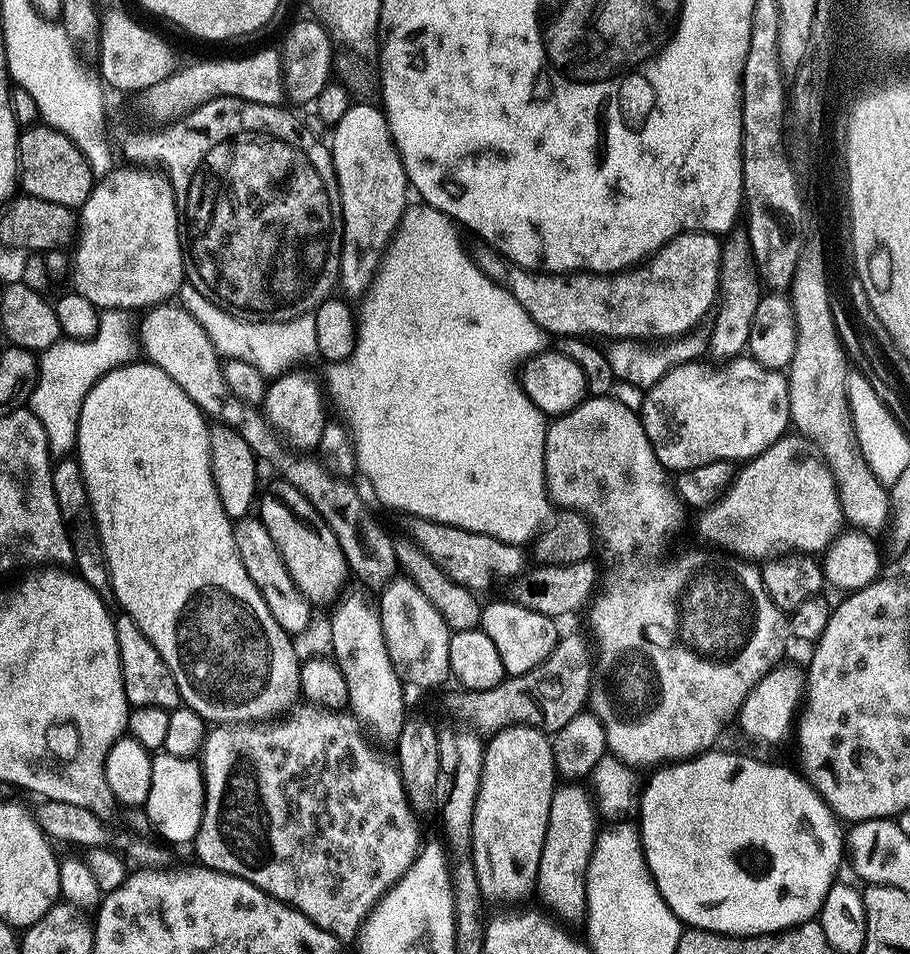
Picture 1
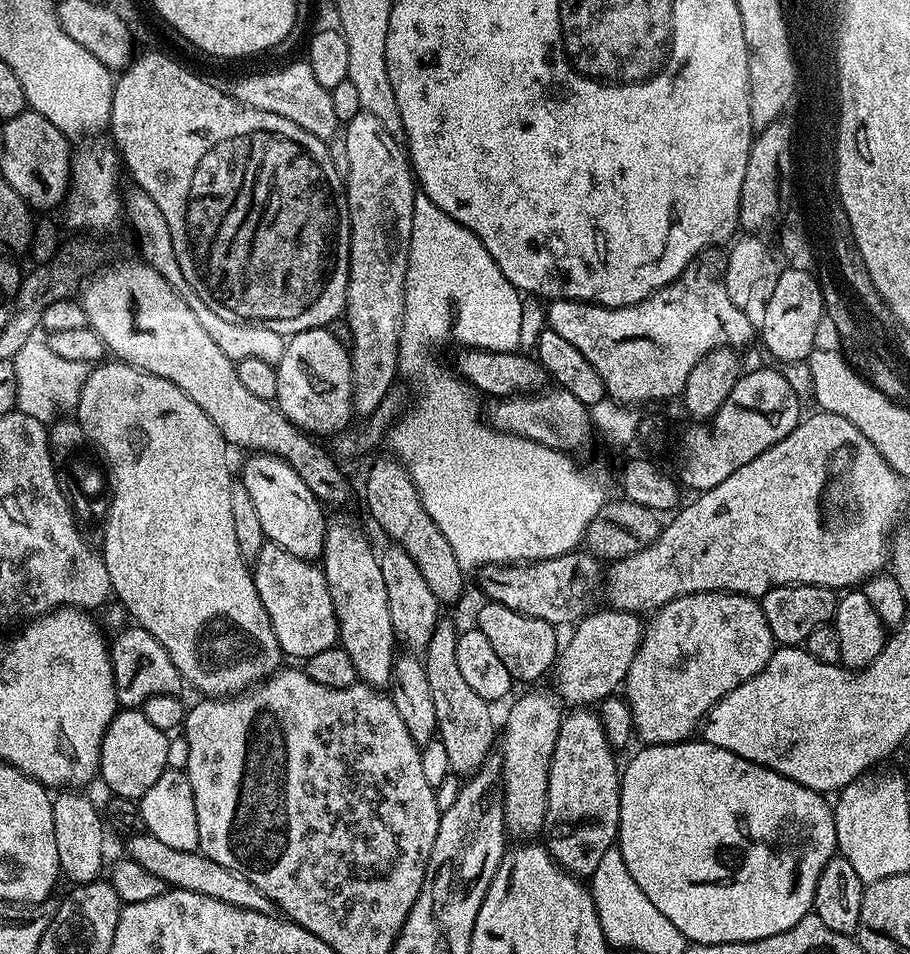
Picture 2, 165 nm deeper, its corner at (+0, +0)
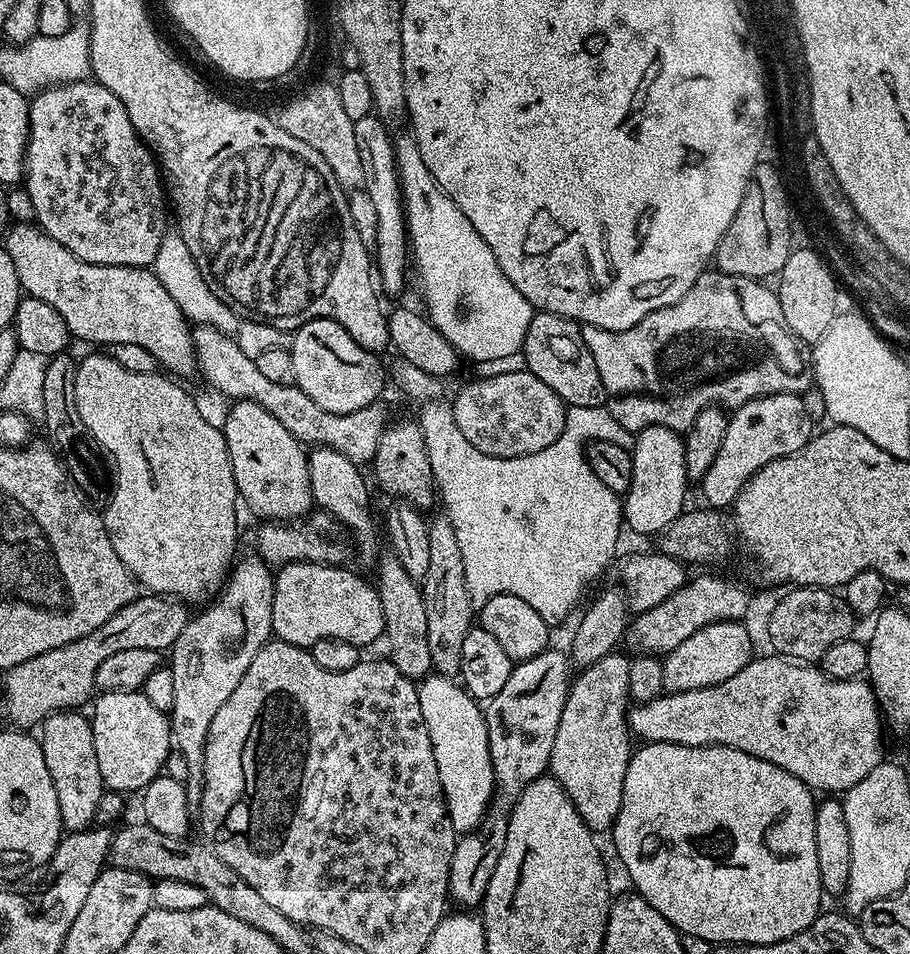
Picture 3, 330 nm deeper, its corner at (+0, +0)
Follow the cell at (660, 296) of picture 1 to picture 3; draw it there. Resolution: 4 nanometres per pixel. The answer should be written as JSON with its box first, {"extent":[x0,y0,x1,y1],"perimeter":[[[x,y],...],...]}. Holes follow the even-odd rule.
{"extent":[580,270,810,434],"perimeter":[[[705,270],[678,303],[646,314],[646,318],[642,318],[638,326],[630,326],[630,330],[611,332],[598,326],[583,325],[580,333],[594,354],[594,366],[598,366],[598,374],[602,374],[605,393],[609,397],[620,396],[617,400],[609,399],[606,404],[613,418],[634,434],[652,426],[666,426],[684,434],[692,427],[698,414],[707,408],[719,406],[724,410],[735,410],[754,398],[783,392],[804,394],[808,384],[810,388],[810,368],[806,363],[806,352],[803,352],[805,349],[779,315],[756,317],[756,304],[763,300],[765,306],[772,310],[780,307],[775,291],[768,290],[764,296],[760,287],[756,282],[745,287],[737,277],[719,270]]]}

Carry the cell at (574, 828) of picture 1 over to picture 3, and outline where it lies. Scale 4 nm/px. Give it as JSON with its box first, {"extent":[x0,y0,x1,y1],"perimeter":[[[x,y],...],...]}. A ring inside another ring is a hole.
{"extent":[548,650,632,833],"perimeter":[[[620,650],[598,658],[588,668],[579,669],[568,686],[566,706],[562,706],[562,718],[558,718],[558,734],[554,734],[554,746],[548,759],[550,774],[562,786],[562,790],[574,802],[578,814],[593,833],[607,833],[618,818],[622,806],[622,790],[626,782],[626,770],[630,759],[630,733],[628,713],[630,711],[630,666],[632,660],[624,657]]]}

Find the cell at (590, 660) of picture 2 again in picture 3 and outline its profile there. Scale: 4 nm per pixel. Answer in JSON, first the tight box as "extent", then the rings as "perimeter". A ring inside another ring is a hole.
{"extent":[630,576,748,654],"perimeter":[[[696,576],[689,579],[677,592],[670,594],[662,606],[639,613],[631,621],[630,638],[640,644],[639,651],[644,654],[667,654],[673,652],[690,634],[698,634],[702,626],[710,626],[723,620],[745,619],[748,612],[748,592],[732,580],[720,576]]]}

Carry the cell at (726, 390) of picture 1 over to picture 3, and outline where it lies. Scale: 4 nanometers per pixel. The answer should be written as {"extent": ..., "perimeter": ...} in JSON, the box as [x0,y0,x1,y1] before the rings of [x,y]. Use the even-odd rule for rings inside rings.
{"extent":[698,392,814,510],"perimeter":[[[794,392],[763,396],[746,402],[728,416],[722,446],[698,484],[704,491],[703,503],[707,507],[717,510],[731,509],[740,491],[754,474],[758,474],[758,470],[762,470],[762,466],[794,454],[808,444],[814,435],[814,429],[812,420],[808,417],[808,408],[800,400],[803,399]]]}

